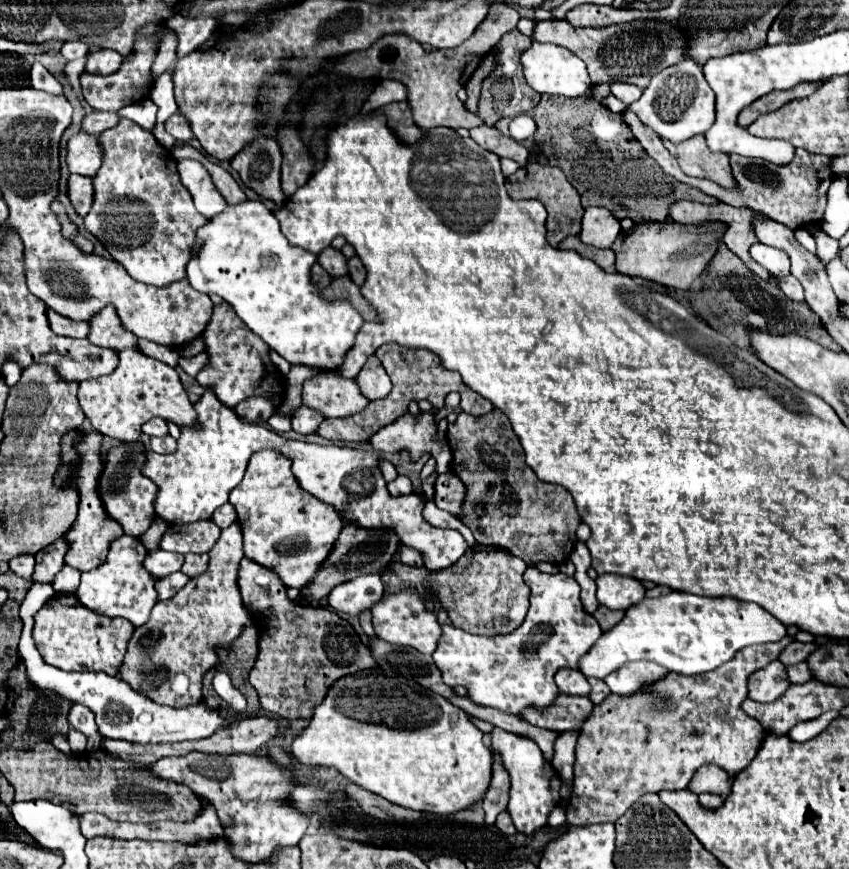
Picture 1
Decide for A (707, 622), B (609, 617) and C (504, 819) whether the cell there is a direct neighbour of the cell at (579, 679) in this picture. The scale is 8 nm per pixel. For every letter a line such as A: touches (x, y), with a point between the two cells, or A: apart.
A: touches (581, 672)
B: apart
C: apart

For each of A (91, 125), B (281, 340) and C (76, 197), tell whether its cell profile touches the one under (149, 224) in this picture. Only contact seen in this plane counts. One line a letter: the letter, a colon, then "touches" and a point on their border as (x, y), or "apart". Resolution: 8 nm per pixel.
A: touches (110, 128)
B: touches (194, 247)
C: touches (93, 196)

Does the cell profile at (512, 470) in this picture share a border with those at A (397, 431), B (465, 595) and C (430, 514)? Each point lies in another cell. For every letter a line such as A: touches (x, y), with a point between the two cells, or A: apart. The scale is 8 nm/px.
A: touches (451, 455)
B: touches (518, 556)
C: touches (472, 534)

